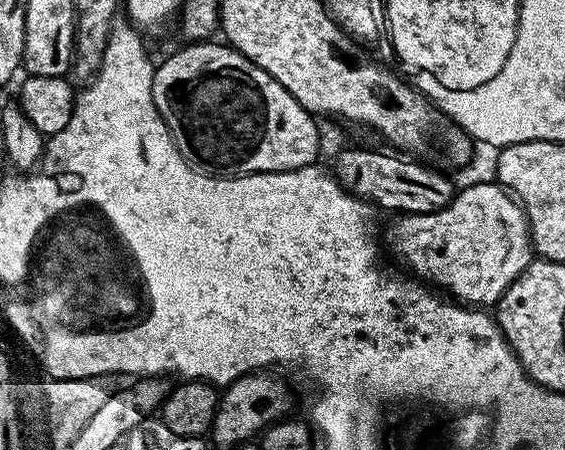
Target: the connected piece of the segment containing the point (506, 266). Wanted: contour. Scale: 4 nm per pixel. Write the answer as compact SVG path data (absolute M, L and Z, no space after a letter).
M497 182L470 184L442 209L432 213L402 214L396 220L390 228L390 236L394 239L399 258L411 268L409 271L417 279L429 282L435 289L467 306L497 305L504 290L512 286L514 279L530 265L532 259L530 224L522 205Z

